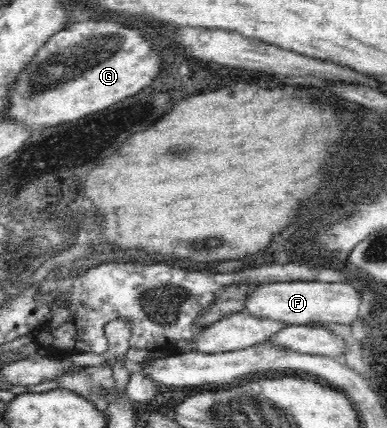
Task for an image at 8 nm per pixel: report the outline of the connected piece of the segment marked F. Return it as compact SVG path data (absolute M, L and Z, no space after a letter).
M345 280L338 282L294 281L266 282L249 290L245 298L245 312L256 318L269 318L288 325L352 324L360 319L361 292Z

